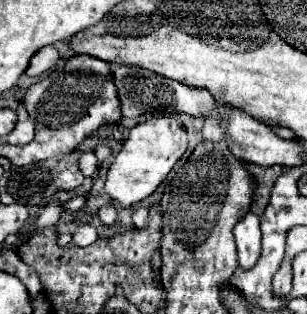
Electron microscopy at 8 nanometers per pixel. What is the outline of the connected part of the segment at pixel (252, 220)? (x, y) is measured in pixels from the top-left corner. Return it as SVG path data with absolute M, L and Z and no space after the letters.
M246 214L236 226L234 226L236 246L238 246L238 262L240 268L254 268L254 264L260 258L262 250L262 234L260 234L260 220L256 214Z

